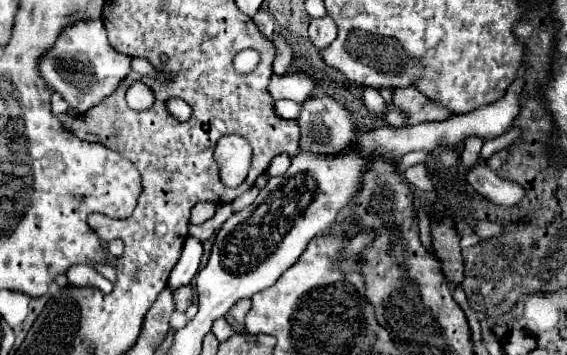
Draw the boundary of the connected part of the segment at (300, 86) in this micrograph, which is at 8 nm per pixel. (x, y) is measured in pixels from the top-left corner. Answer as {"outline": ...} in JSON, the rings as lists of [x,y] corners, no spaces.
{"outline":[[[298,70],[292,74],[284,74],[284,76],[274,74],[270,78],[268,92],[272,94],[274,100],[286,98],[292,102],[306,102],[308,98],[312,98],[316,84],[318,84],[318,78],[312,72]]]}

